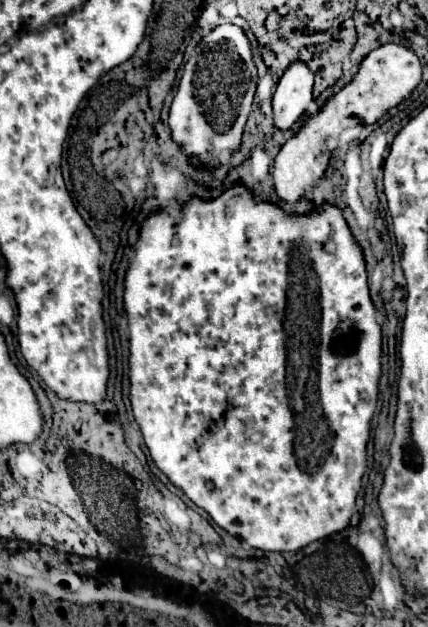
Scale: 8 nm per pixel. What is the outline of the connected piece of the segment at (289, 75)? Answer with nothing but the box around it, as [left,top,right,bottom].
[272,61,314,131]

